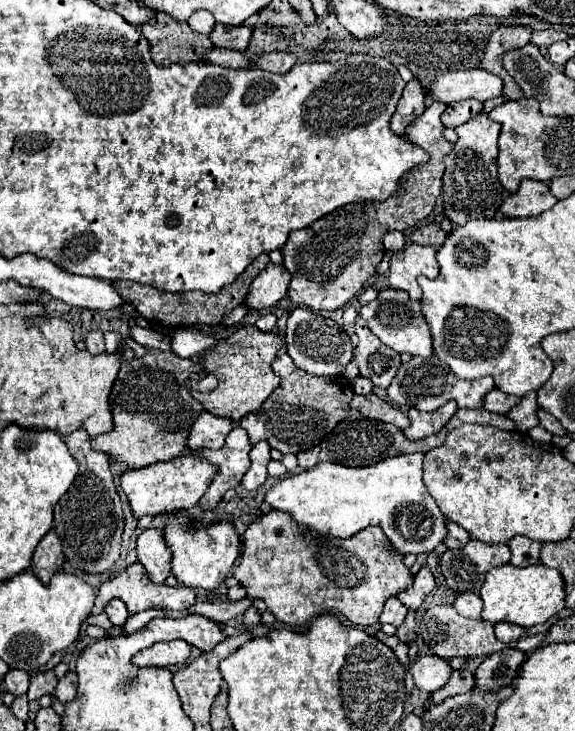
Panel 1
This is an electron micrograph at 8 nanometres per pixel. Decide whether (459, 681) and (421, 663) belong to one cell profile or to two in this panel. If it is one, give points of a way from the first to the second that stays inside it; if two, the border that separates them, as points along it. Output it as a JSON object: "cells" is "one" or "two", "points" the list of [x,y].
{"cells":"two","points":[[430,695],[433,695],[436,690],[446,685],[453,671]]}

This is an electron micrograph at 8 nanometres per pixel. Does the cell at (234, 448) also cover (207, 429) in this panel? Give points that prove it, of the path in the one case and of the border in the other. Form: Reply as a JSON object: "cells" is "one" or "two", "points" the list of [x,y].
{"cells":"two","points":[[187,449],[195,450],[205,448],[219,450],[220,448],[223,448],[226,436],[232,431],[232,428],[234,428],[235,423]]}

